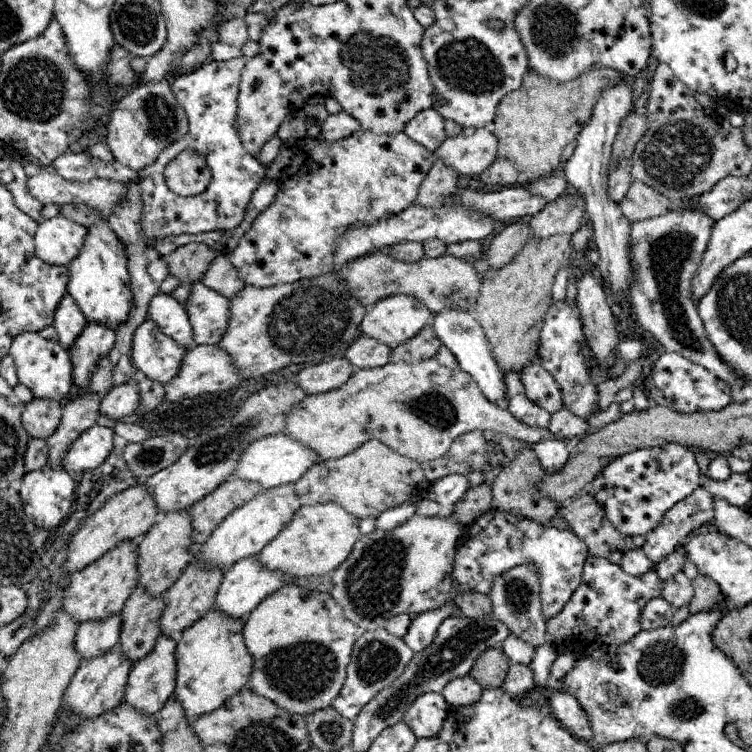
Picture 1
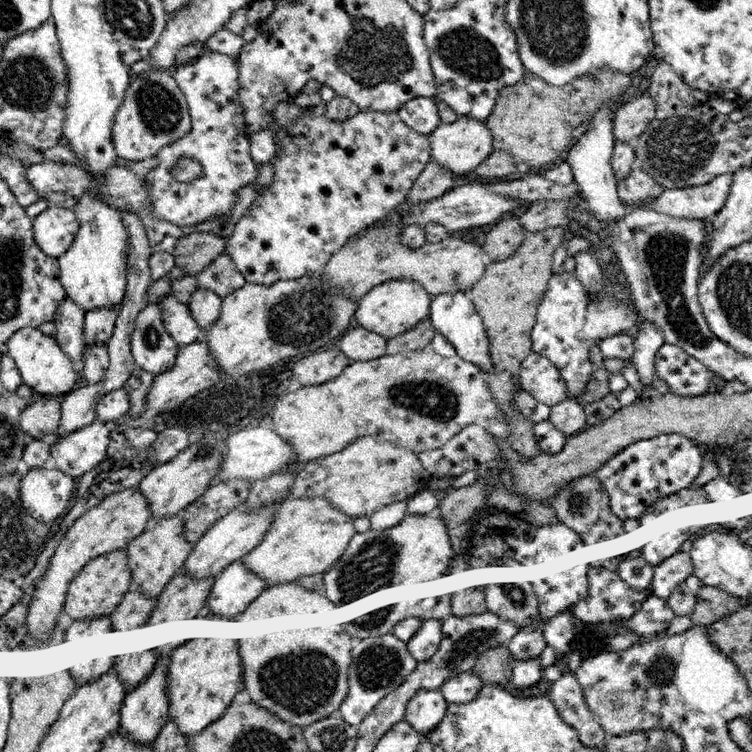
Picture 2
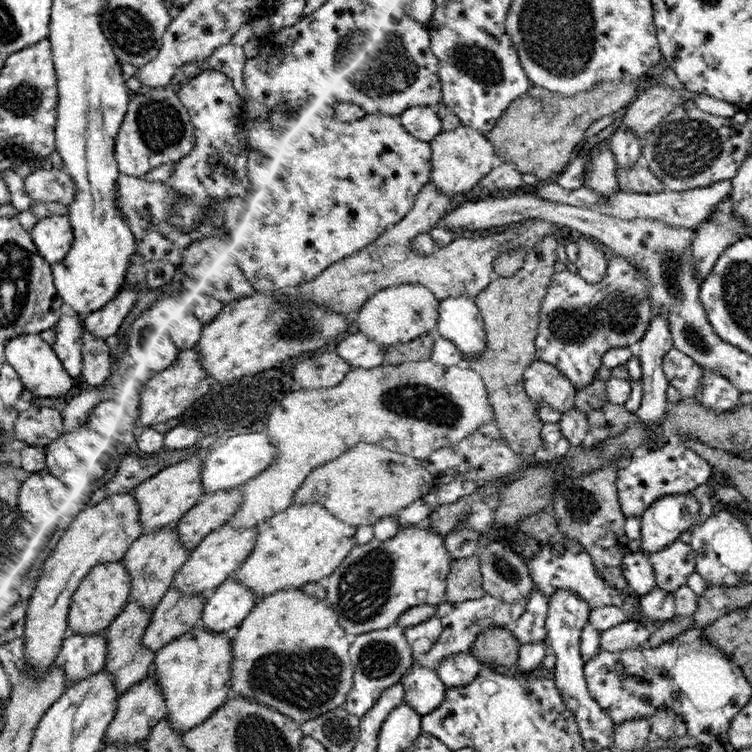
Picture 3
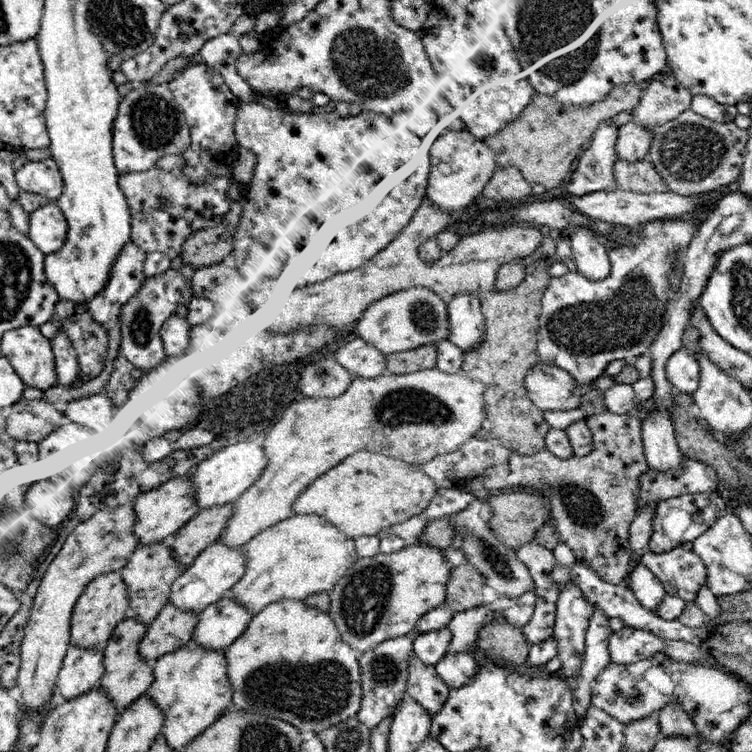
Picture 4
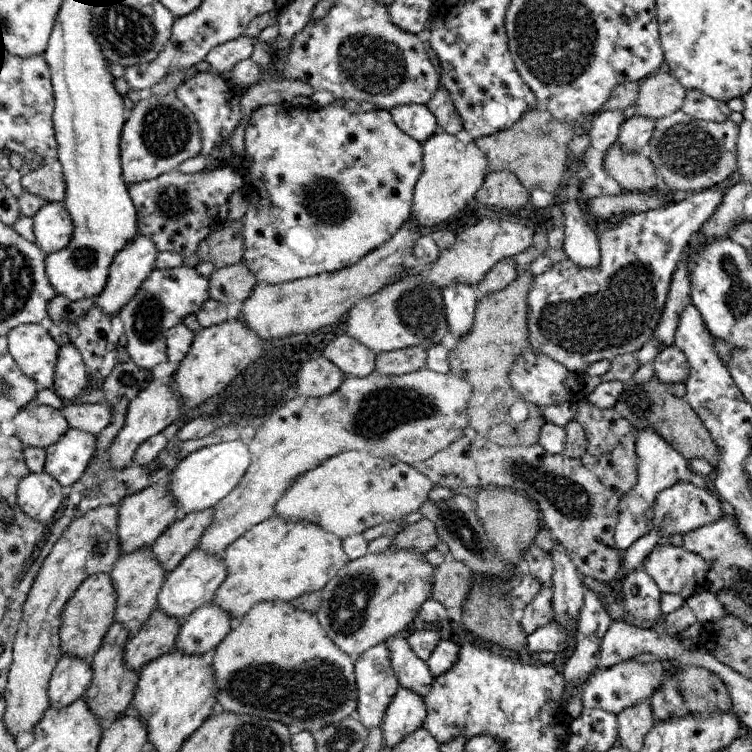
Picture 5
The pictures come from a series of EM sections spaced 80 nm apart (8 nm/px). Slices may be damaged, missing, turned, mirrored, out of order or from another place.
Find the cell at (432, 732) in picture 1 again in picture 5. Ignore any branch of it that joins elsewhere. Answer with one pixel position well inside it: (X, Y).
(415, 675)

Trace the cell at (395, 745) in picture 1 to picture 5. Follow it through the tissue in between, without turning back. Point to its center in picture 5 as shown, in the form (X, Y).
(407, 714)

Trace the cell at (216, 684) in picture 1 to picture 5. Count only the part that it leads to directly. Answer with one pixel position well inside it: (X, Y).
(175, 695)

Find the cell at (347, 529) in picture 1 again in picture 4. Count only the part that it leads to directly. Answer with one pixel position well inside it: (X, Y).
(303, 555)

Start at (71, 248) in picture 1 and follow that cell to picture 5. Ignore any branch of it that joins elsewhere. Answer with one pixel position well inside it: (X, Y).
(53, 226)

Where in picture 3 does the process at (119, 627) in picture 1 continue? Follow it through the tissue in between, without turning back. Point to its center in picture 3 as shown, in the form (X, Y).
(83, 656)

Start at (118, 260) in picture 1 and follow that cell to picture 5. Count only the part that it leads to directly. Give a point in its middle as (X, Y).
(91, 115)

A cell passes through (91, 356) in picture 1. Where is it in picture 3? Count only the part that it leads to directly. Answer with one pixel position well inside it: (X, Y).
(105, 324)

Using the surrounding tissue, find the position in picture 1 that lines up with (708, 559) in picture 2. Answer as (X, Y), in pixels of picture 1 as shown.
(707, 553)

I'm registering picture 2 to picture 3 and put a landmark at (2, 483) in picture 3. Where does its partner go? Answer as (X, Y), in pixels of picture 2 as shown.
(4, 478)

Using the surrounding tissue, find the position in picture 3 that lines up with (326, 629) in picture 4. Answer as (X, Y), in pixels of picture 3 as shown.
(320, 622)

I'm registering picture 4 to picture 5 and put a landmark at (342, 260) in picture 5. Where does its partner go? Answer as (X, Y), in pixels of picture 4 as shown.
(349, 263)

